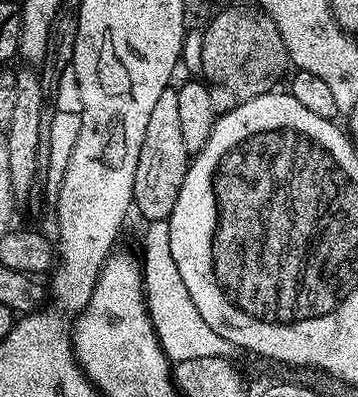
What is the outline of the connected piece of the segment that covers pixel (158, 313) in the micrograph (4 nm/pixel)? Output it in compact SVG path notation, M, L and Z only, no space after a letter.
M149 222L144 234L144 258L142 257L142 277L144 279L144 301L148 304L148 315L152 321L152 331L158 336L169 363L194 360L194 356L232 356L238 347L230 340L222 340L206 320L194 308L186 283L178 273L178 264L170 256L170 228L167 222Z

